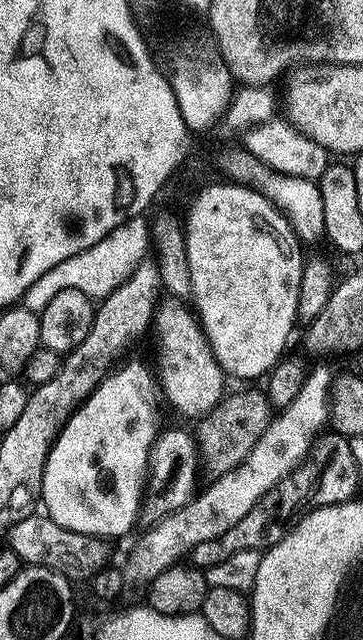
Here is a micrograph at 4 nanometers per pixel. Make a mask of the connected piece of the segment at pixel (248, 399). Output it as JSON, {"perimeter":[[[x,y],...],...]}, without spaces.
{"perimeter":[[[262,388],[243,389],[240,393],[228,392],[219,402],[219,406],[198,422],[197,444],[202,462],[215,475],[233,471],[233,467],[242,465],[253,447],[257,447],[257,439],[265,435],[272,420],[273,406]]]}

